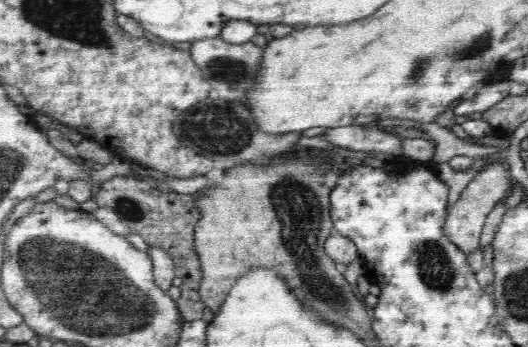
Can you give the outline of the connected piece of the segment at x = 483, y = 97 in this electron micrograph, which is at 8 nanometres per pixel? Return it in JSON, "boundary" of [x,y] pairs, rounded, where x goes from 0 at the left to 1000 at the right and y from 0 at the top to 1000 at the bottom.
{"boundary":[[[936,228],[919,242],[894,285],[877,288],[860,308],[862,331],[892,331],[903,320],[915,323],[964,277],[964,231]]]}

